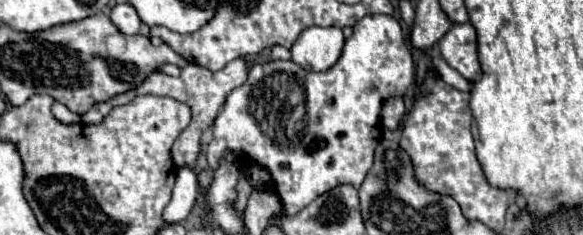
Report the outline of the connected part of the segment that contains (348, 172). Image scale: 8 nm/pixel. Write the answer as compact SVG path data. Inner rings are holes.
M365 16L353 26L353 36L345 42L343 54L337 64L325 72L307 72L293 62L255 64L249 70L247 82L227 96L223 110L215 118L213 136L207 146L207 162L213 170L217 170L223 154L231 152L245 166L257 164L265 168L281 200L281 210L273 214L273 218L291 218L317 196L341 184L351 184L357 190L361 188L365 174L373 164L373 154L381 138L381 106L385 100L403 98L409 92L411 84L415 84L415 64L411 50L405 46L399 22L393 16ZM293 80L303 90L301 102L305 104L305 116L301 118L301 124L295 124L295 118L291 116L293 106L289 104L289 90Z

